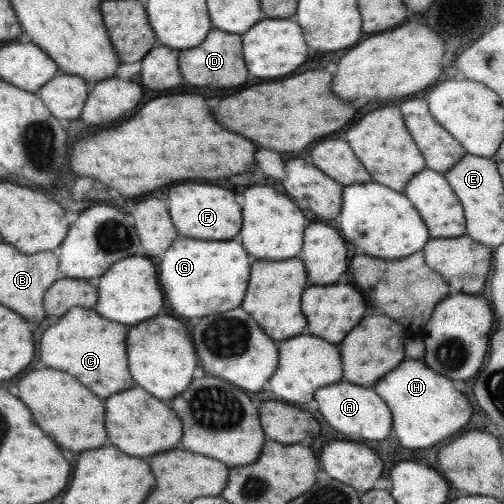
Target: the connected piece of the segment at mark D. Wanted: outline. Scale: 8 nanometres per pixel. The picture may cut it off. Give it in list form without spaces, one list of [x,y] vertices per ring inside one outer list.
[[[212,28],[195,48],[179,52],[179,70],[187,84],[193,86],[239,86],[247,82],[247,68],[241,58],[241,36]]]

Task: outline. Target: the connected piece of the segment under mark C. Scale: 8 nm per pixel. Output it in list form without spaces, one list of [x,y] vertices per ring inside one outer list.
[[[79,306],[71,307],[57,324],[49,326],[41,336],[41,362],[49,368],[69,372],[83,386],[87,386],[95,396],[111,396],[115,392],[127,390],[133,386],[127,372],[125,358],[125,334],[123,324],[115,324],[99,316],[95,310],[83,310]]]

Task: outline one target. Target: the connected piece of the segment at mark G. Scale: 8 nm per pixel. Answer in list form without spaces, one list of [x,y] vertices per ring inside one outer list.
[[[177,238],[163,254],[157,276],[173,312],[185,318],[209,316],[241,306],[253,260],[255,258],[233,240]]]

